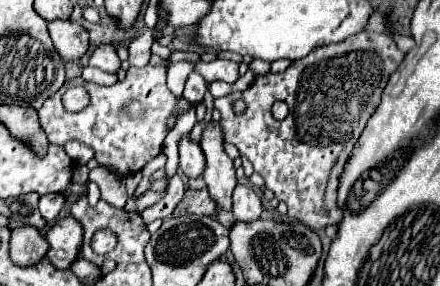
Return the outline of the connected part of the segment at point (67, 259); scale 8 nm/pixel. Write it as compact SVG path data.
M65 217L49 227L45 239L49 241L49 251L45 257L57 269L69 269L69 265L79 255L83 241L83 227L73 217Z

